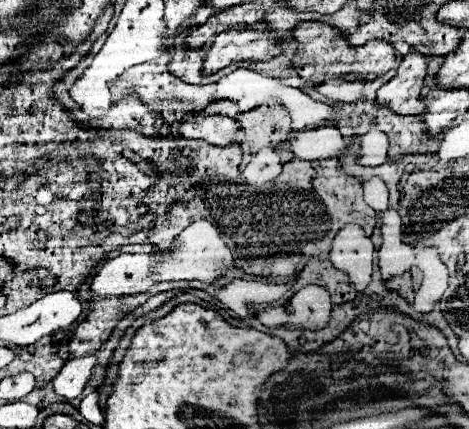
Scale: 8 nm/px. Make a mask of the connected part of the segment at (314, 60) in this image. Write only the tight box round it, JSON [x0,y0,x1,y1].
[293,21,395,83]

